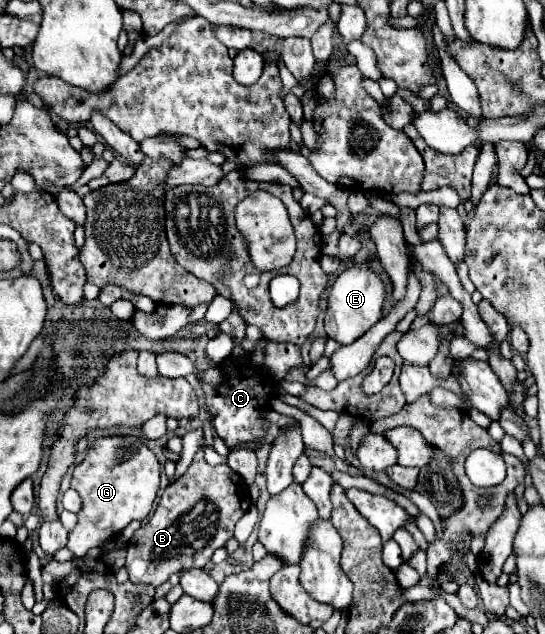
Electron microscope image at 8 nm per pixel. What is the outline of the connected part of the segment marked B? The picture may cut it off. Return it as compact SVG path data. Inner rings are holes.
M199 450L187 472L169 484L159 500L153 518L141 526L129 540L127 564L131 582L161 586L173 572L183 568L203 568L215 548L223 546L231 536L235 522L249 510L251 496L245 480L227 464L211 466Z

